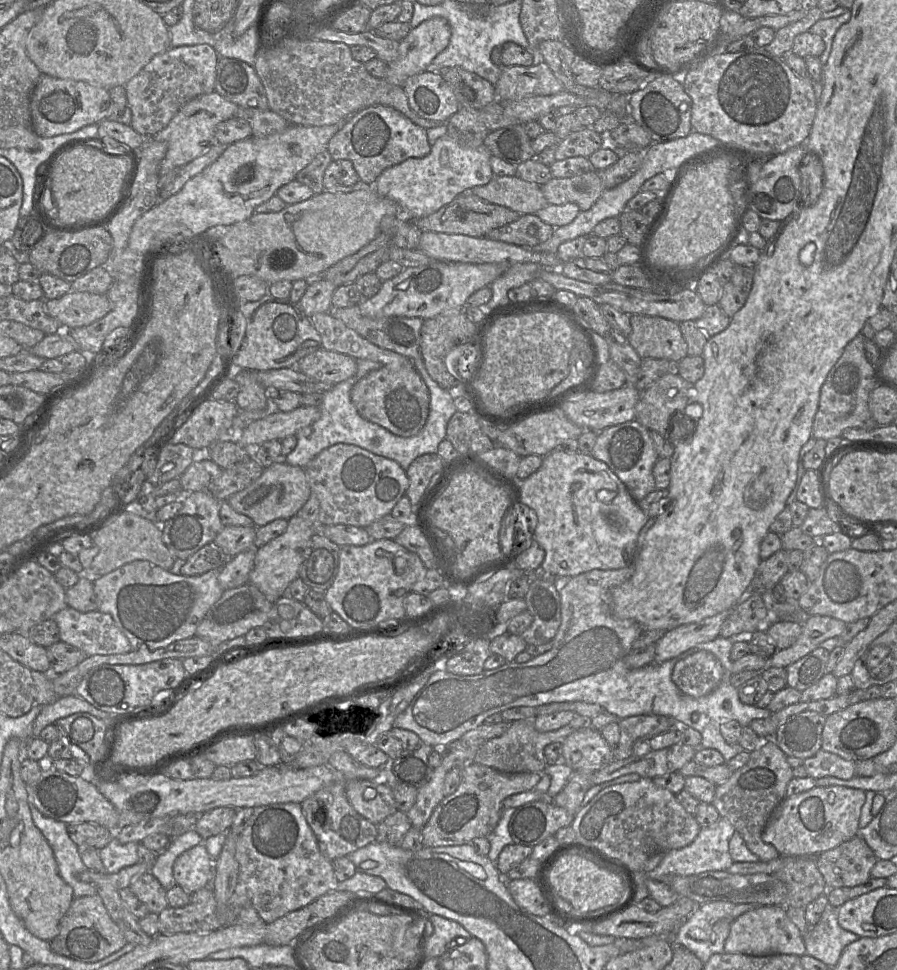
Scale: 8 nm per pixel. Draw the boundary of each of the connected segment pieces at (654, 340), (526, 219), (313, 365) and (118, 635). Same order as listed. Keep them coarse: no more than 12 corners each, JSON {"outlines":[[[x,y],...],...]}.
{"outlines":[[[630,315],[626,341],[642,359],[688,356],[679,323]],[[536,215],[490,231],[485,237],[537,247],[554,230]],[[321,347],[296,368],[338,384],[356,374],[357,360]],[[66,607],[52,618],[60,640],[87,656],[126,654],[109,614]]]}

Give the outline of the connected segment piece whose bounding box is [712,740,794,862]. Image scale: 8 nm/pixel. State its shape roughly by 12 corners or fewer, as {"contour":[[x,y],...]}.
{"contour":[[763,740],[716,785],[712,805],[761,861],[780,856],[761,835],[793,777]]}

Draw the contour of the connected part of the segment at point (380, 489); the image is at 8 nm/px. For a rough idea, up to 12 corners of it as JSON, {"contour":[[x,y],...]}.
{"contour":[[352,444],[304,469],[321,526],[366,528],[409,486],[399,463]]}

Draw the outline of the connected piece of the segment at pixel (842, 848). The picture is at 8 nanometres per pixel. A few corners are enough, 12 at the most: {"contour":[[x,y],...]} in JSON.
{"contour":[[860,835],[815,857],[828,889],[866,883],[876,861]]}

